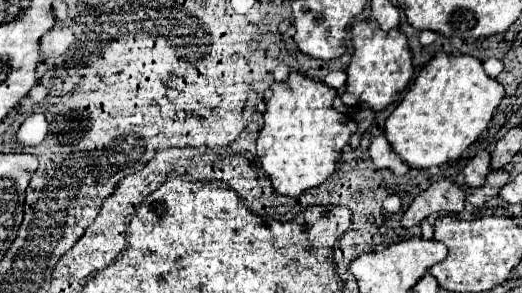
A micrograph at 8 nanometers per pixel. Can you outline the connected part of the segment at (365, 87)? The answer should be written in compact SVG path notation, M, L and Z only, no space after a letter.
M362 20L352 24L352 46L354 54L352 60L346 68L348 80L346 80L346 92L342 96L342 102L348 106L358 106L358 108L370 108L374 112L384 110L388 104L394 102L394 94L402 92L412 74L412 56L406 44L406 36L400 30L388 30L384 32L376 20Z

